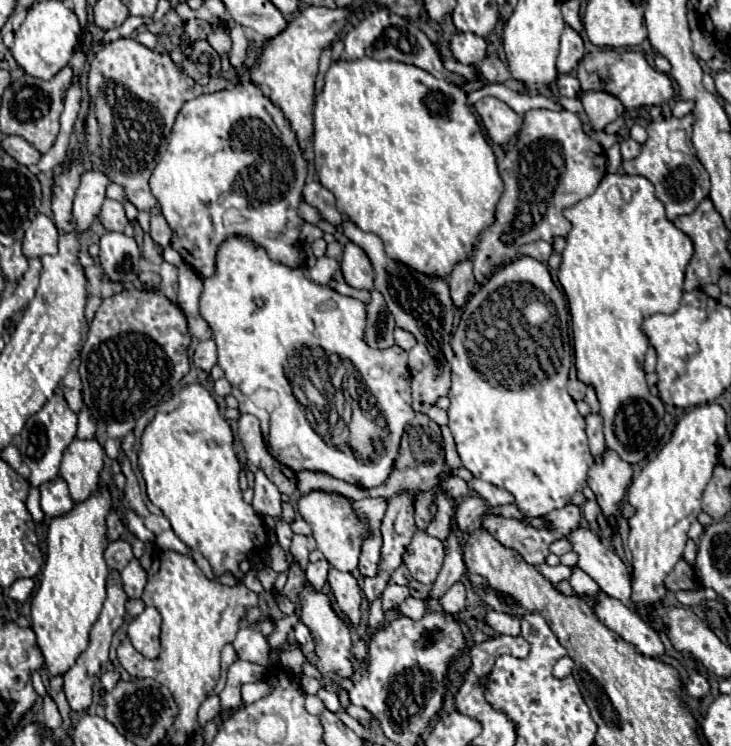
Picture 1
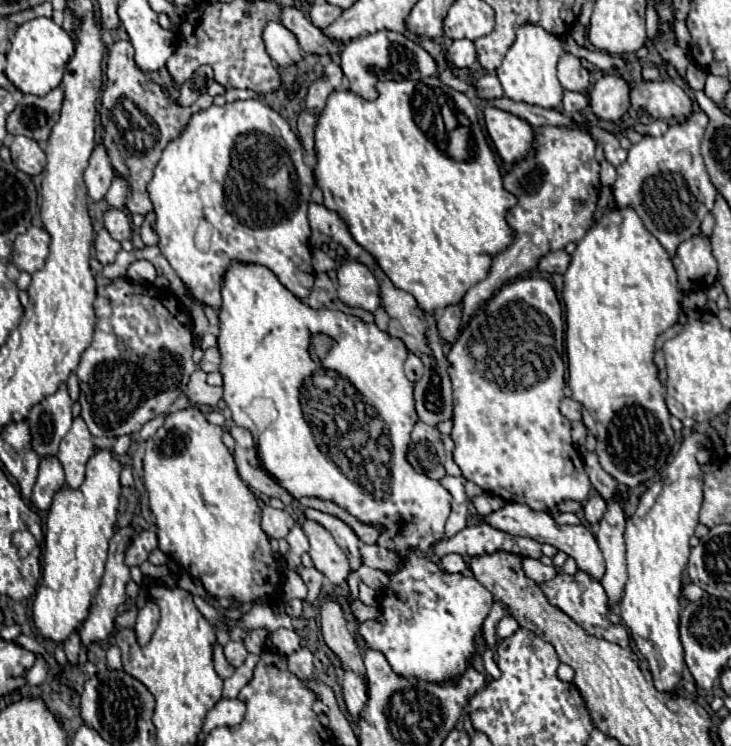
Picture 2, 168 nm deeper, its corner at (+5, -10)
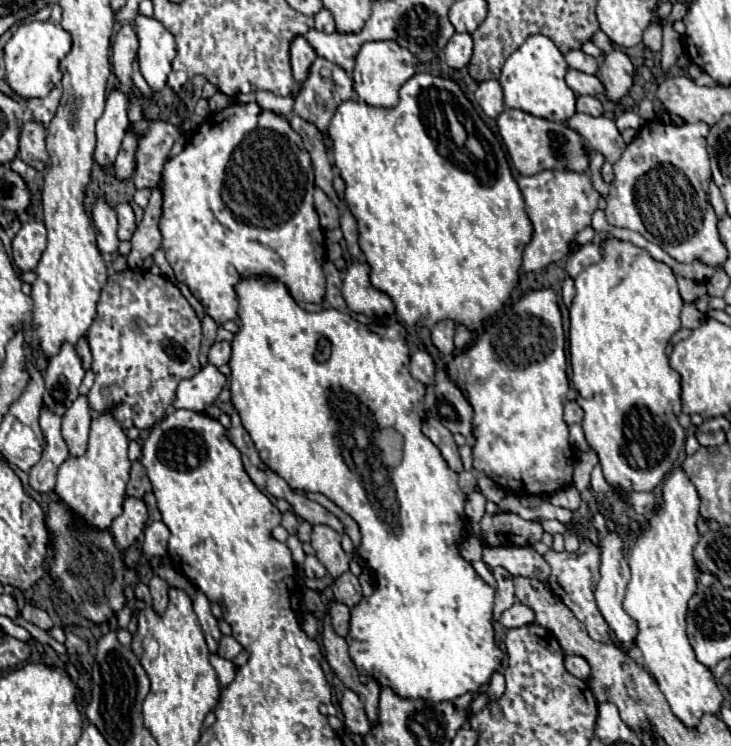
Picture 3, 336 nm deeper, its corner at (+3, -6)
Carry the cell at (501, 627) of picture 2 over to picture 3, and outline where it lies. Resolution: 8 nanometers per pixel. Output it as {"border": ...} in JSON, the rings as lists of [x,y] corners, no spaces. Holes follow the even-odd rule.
{"border":[[[515,602],[511,608],[507,608],[499,622],[505,626],[505,628],[519,628],[519,626],[525,626],[525,624],[531,624],[535,620],[535,612],[531,608],[527,608],[525,604],[521,602]]]}

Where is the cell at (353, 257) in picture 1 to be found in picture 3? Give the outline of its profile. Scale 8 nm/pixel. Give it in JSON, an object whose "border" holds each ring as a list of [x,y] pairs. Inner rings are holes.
{"border":[[[355,262],[345,270],[343,298],[349,310],[365,316],[389,316],[395,312],[391,298],[371,286],[367,264]]]}

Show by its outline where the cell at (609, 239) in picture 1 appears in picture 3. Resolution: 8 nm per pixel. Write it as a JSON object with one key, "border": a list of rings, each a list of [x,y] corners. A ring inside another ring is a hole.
{"border":[[[609,238],[601,246],[605,258],[599,264],[585,268],[575,280],[568,336],[573,370],[571,380],[579,394],[577,402],[585,412],[585,440],[599,456],[603,476],[613,492],[617,492],[619,498],[625,498],[629,492],[651,492],[661,484],[685,444],[685,430],[669,400],[669,396],[681,396],[681,376],[671,370],[665,354],[669,338],[681,328],[679,312],[683,300],[673,270],[667,264],[653,260],[647,250],[617,238]]]}

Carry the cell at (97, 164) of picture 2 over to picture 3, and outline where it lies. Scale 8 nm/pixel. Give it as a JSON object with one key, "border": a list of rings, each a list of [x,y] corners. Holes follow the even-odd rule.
{"border":[[[113,88],[107,96],[105,112],[97,120],[95,162],[103,168],[111,166],[115,162],[115,156],[121,148],[121,140],[129,126],[129,116],[127,116],[129,104],[131,104],[131,98],[127,96],[127,92]]]}

